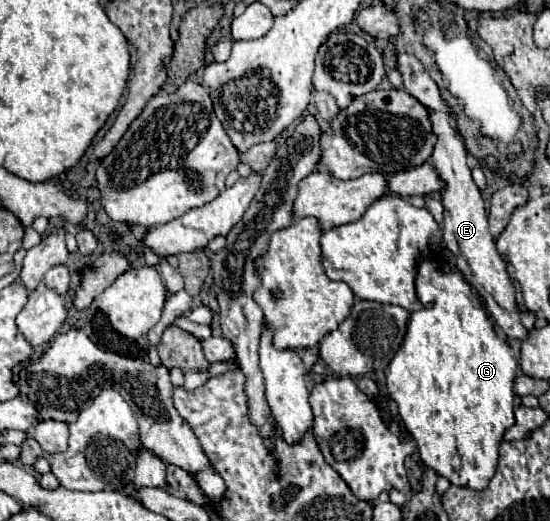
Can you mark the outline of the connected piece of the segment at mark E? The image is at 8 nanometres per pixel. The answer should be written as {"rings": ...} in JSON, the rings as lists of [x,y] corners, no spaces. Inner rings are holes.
{"rings":[[[397,53],[397,69],[403,75],[405,91],[415,97],[421,105],[427,107],[429,117],[431,117],[431,127],[433,135],[437,137],[433,155],[429,163],[435,167],[439,173],[441,181],[445,187],[441,189],[441,201],[445,207],[445,221],[443,221],[443,243],[453,255],[455,267],[465,275],[465,279],[477,289],[477,293],[485,299],[487,309],[495,321],[495,325],[507,335],[515,339],[525,339],[527,329],[521,325],[517,301],[515,301],[515,289],[513,283],[507,275],[507,265],[503,257],[495,249],[495,241],[487,229],[487,213],[485,213],[485,203],[481,197],[479,187],[475,185],[471,171],[467,167],[467,151],[463,147],[463,141],[459,139],[459,131],[455,127],[457,115],[453,109],[447,105],[447,101],[441,97],[437,83],[429,77],[425,71],[423,63],[415,59],[409,53]]]}

